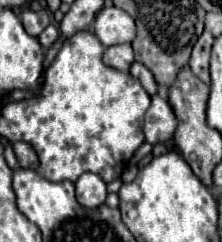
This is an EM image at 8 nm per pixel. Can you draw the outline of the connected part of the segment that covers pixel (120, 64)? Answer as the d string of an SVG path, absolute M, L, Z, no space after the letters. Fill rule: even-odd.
M121 43L121 45L111 45L105 49L103 53L103 63L119 69L119 71L129 71L131 63L133 63L133 49L129 43Z

